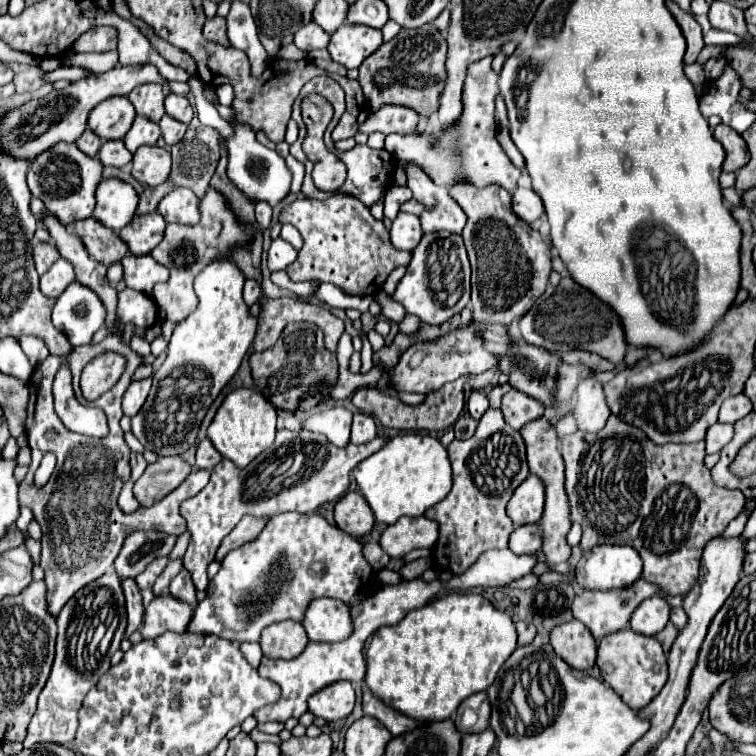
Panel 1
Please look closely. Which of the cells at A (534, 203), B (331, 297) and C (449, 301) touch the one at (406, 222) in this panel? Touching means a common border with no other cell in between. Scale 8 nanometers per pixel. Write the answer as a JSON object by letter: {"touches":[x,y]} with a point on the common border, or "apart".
{"A":"apart","B":"apart","C":{"touches":[418,242]}}

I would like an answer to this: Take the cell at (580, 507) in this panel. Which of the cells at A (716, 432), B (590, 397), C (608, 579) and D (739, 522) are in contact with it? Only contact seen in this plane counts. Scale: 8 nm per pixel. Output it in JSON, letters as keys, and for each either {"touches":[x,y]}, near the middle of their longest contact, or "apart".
{"A":{"touches":[704,448]},"B":{"touches":[598,429]},"C":{"touches":[622,545]},"D":{"touches":[732,519]}}

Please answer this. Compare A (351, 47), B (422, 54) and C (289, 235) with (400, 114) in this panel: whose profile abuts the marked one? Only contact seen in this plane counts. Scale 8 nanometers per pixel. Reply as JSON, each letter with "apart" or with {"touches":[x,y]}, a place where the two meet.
{"A":"apart","B":{"touches":[398,105]},"C":"apart"}

